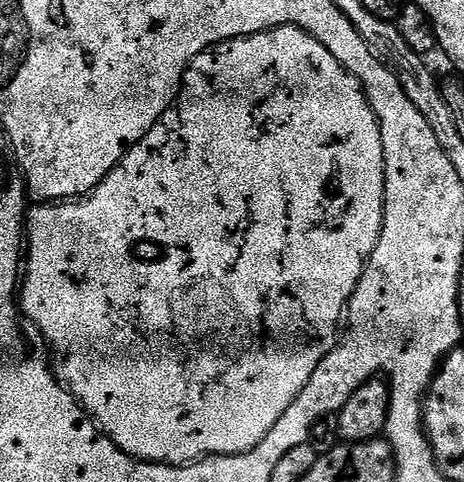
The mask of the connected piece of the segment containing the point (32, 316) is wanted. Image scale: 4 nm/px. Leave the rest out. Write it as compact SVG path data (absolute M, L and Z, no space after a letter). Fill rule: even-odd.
M285 24L273 30L263 30L261 34L252 34L249 38L232 38L229 42L217 42L209 50L201 52L189 64L184 74L184 82L180 86L180 93L176 95L176 101L172 103L169 110L164 113L163 119L154 128L150 128L150 132L142 141L134 144L124 153L123 160L92 189L91 194L83 195L79 200L61 201L59 204L36 204L27 211L29 250L27 269L22 279L22 314L36 325L37 332L44 337L43 345L49 351L52 349L61 358L60 370L58 369L59 381L76 397L76 401L84 407L89 418L95 421L106 437L122 452L141 462L159 462L166 466L183 466L202 458L212 458L215 454L245 454L258 444L262 444L262 440L266 440L266 432L270 432L270 428L278 424L279 418L286 413L286 408L294 404L298 392L302 392L302 388L310 384L310 376L314 376L318 364L322 364L322 360L336 345L338 327L345 317L348 301L351 300L353 292L356 291L356 285L360 282L364 266L378 244L383 219L384 145L380 122L376 118L374 108L368 103L368 97L364 95L364 90L360 87L357 78L342 64L338 64L338 60L334 60L334 56L318 39L307 34L305 30L298 29L297 26ZM334 168L340 168L344 192L340 192L332 200L326 196L324 186L326 186L326 180L330 180L330 176L334 174Z

